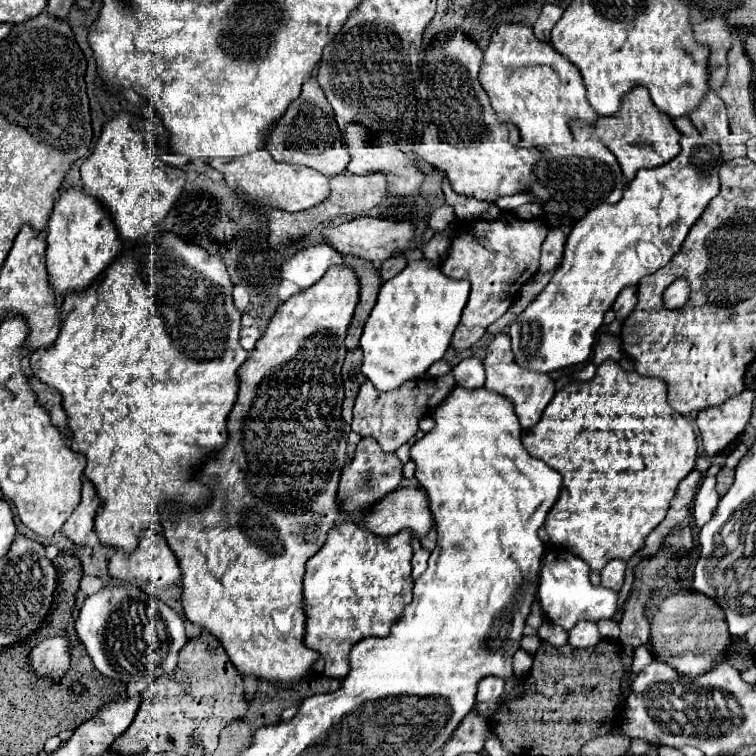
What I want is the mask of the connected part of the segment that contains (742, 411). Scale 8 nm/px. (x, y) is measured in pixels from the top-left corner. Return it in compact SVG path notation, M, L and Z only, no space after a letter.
M746 389L744 393L734 395L734 399L728 399L720 407L710 407L700 411L696 421L708 455L720 453L724 447L728 447L728 443L732 443L744 431L752 415L752 401L754 401L754 391Z

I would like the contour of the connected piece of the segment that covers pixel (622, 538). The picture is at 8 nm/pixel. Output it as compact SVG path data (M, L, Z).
M614 361L602 363L592 381L570 383L566 391L558 391L542 419L522 431L522 443L532 457L556 469L564 479L560 499L544 525L552 543L584 559L592 571L602 571L612 559L628 561L644 547L646 535L666 517L678 483L694 469L698 455L694 429L668 405L664 383L624 371Z

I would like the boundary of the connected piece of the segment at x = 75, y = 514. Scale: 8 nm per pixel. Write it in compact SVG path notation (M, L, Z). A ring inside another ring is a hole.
M82 479L82 499L62 527L68 539L72 539L78 545L86 543L86 535L94 529L94 517L96 517L98 505L100 505L100 499L96 495L94 485L88 479Z

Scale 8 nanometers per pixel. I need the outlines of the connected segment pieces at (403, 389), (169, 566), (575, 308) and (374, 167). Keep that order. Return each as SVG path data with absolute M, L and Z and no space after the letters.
M452 371L438 377L438 379L412 379L402 383L398 389L382 393L378 391L370 381L366 381L360 387L360 393L356 397L354 405L354 417L352 417L352 431L362 437L374 437L384 453L394 453L400 445L410 441L418 431L418 421L422 415L430 413L430 407L436 407L446 395L456 387Z
M144 529L138 541L138 547L126 555L124 551L118 551L110 557L110 577L122 583L152 583L156 587L168 587L168 585L180 585L180 567L178 567L178 559L172 553L172 549L168 547L168 543L164 541L162 533L156 533L154 529Z
M694 135L682 137L682 151L668 163L652 169L640 169L636 177L624 189L622 199L616 205L598 205L574 223L568 235L564 257L544 291L516 317L508 335L512 339L512 351L520 365L538 369L544 373L584 363L590 357L594 335L602 325L604 313L614 305L618 293L624 287L638 285L646 275L652 275L664 267L682 247L690 227L704 213L706 205L720 191L718 169L722 165L722 153L714 141L696 141Z
M348 123L344 139L346 139L348 153L350 153L348 171L352 171L356 175L368 175L372 171L384 171L384 175L388 179L388 193L394 197L408 197L408 195L418 193L418 189L424 181L424 173L414 167L414 163L400 149L400 145L372 145L368 141L368 129L360 123Z

